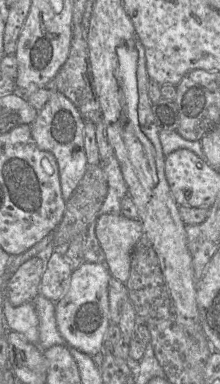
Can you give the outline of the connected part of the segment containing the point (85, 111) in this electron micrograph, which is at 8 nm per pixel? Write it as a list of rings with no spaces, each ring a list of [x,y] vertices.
[[[82,25],[73,26],[69,56],[54,80],[57,90],[77,107],[83,120],[97,124],[103,119],[89,80],[88,31]]]

